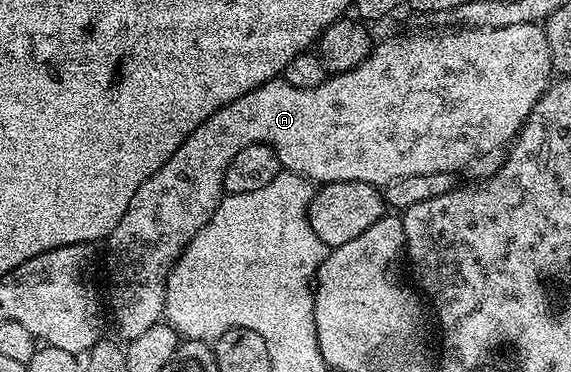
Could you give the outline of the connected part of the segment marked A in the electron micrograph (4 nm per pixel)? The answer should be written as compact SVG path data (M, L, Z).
M523 24L522 26L505 26L502 30L457 27L455 30L448 31L452 32L416 32L413 36L392 36L389 40L382 41L381 44L379 41L373 47L372 54L366 58L366 62L362 62L349 72L329 75L328 79L322 82L322 86L310 90L298 90L282 78L277 78L242 94L242 98L234 98L234 102L230 102L222 110L210 114L210 118L206 118L206 122L202 122L202 126L198 126L198 130L194 130L194 134L190 134L190 138L186 138L186 142L182 142L182 146L178 146L178 150L174 150L174 154L164 163L160 171L155 172L150 178L146 178L146 182L142 182L142 186L138 186L138 194L134 194L134 198L130 198L130 206L126 206L126 214L122 214L122 222L118 222L118 226L114 226L114 230L108 235L106 241L108 253L102 256L102 264L108 267L108 276L112 279L112 285L108 288L108 296L106 292L106 308L109 313L112 311L112 320L116 323L117 330L124 335L123 339L130 341L138 338L138 334L150 330L150 326L159 324L164 320L164 303L168 293L170 270L176 264L176 259L180 257L180 253L194 238L194 234L198 234L198 230L202 230L202 226L206 226L206 222L212 219L212 211L220 205L220 201L225 195L224 175L226 170L230 166L230 162L246 146L254 146L255 144L270 146L274 150L274 154L278 154L281 169L305 176L309 182L315 182L320 186L334 182L366 182L367 184L383 186L390 183L394 178L406 178L410 174L438 174L439 172L456 174L459 173L459 168L474 163L479 156L488 156L491 152L498 151L500 147L503 149L505 146L511 145L517 132L526 122L530 110L534 110L538 98L542 98L542 94L554 79L554 69L550 58L550 42L546 42L543 27L540 24Z

